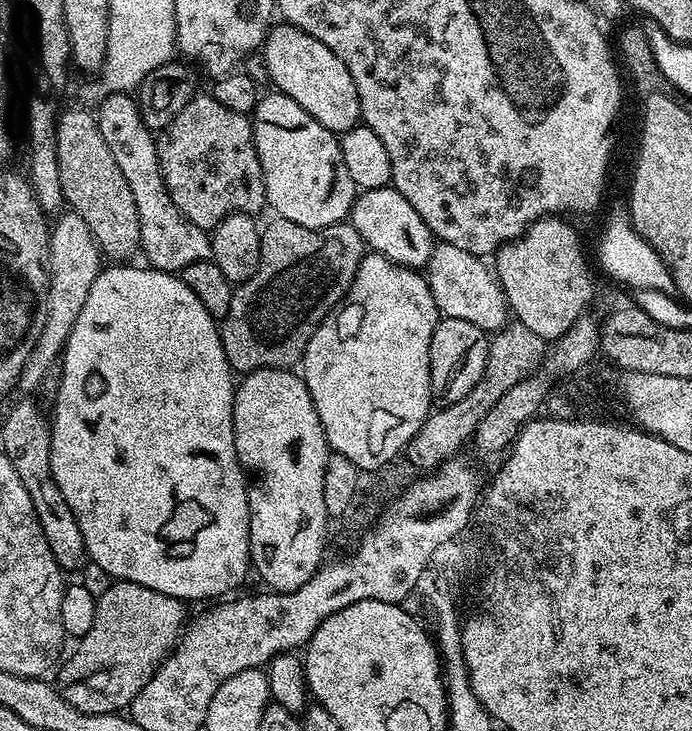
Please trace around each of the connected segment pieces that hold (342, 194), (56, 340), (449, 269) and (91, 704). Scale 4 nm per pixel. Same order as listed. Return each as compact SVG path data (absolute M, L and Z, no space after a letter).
M275 90L269 93L257 99L256 109L250 113L252 141L262 166L267 207L272 207L279 219L307 228L345 223L351 217L358 189L342 162L337 133L310 118L294 98Z
M64 210L51 225L48 238L48 293L46 294L46 322L42 326L42 334L38 334L38 342L34 350L30 350L30 358L26 358L26 366L20 375L18 385L21 393L35 393L46 378L46 370L61 359L64 344L74 330L74 322L78 322L78 314L82 306L86 306L86 298L90 298L90 286L94 286L94 278L102 271L102 253L96 244L94 234L90 234L90 226L82 222L77 212Z
M437 243L428 259L426 279L441 317L462 318L462 322L474 322L485 334L495 334L509 323L510 309L495 271L484 264L481 257L458 250L458 246Z
M117 580L109 585L104 593L101 591L96 597L94 623L84 636L79 637L77 644L80 645L77 646L76 653L68 661L65 659L58 668L58 687L62 698L66 698L66 702L82 714L123 713L142 690L142 686L146 686L146 682L150 682L152 675L160 669L160 663L168 653L176 647L180 633L184 631L189 619L188 612L184 609L187 608L185 601L170 594L150 590L150 586L129 580Z

